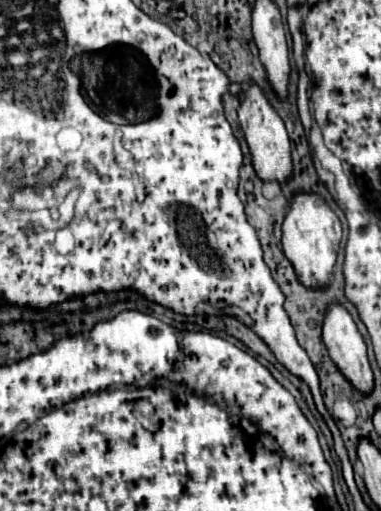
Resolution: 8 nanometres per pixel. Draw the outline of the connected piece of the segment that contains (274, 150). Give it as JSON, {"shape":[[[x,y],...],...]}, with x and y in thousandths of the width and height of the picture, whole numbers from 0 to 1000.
{"shape":[[[659,162],[643,186],[633,186],[633,209],[627,209],[627,241],[643,260],[648,288],[659,295],[659,315],[675,346],[690,358],[753,358],[769,346],[769,319],[764,319],[764,288],[759,268],[748,256],[748,245],[738,229],[722,221],[711,202],[696,194],[690,178]]]}

